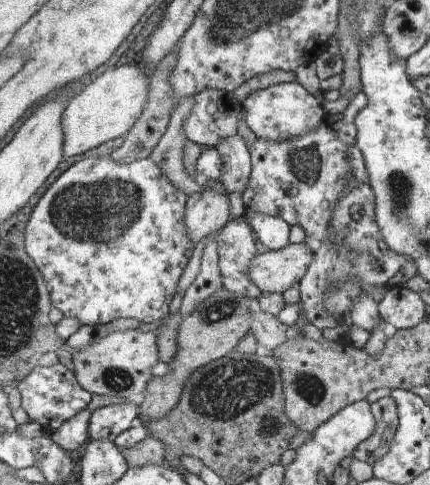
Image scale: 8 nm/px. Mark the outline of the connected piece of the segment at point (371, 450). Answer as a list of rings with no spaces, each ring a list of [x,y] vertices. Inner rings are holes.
[[[391,396],[372,403],[370,410],[376,421],[374,432],[357,445],[352,455],[359,461],[373,465],[389,451],[399,422],[398,409]]]

